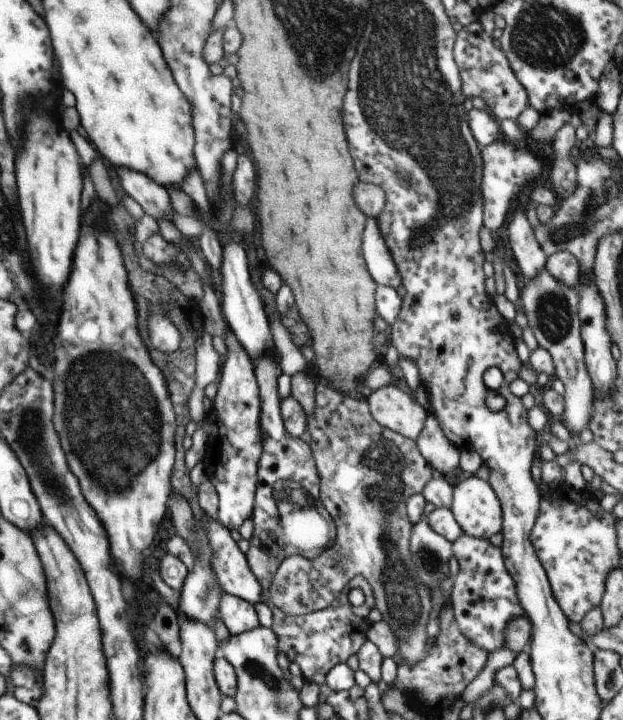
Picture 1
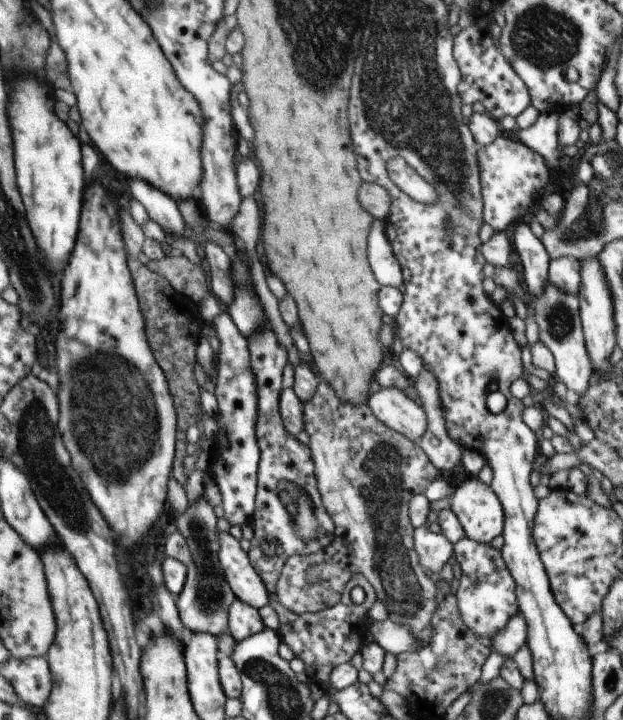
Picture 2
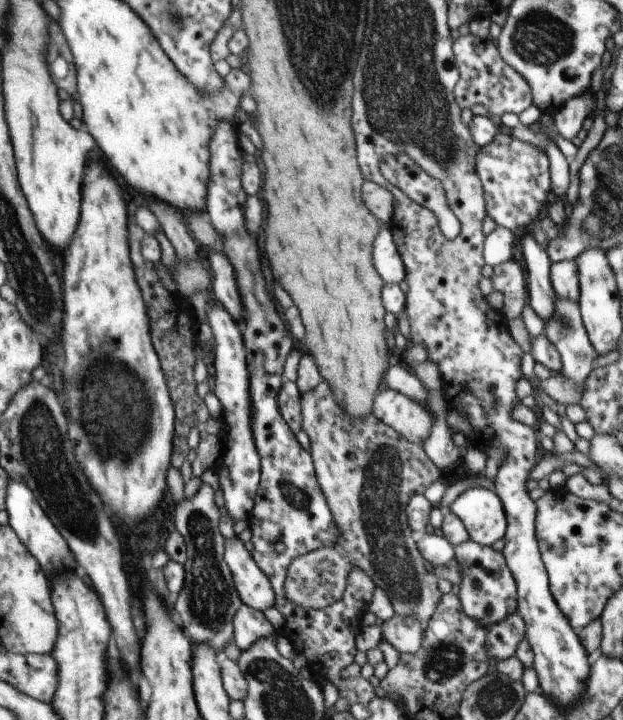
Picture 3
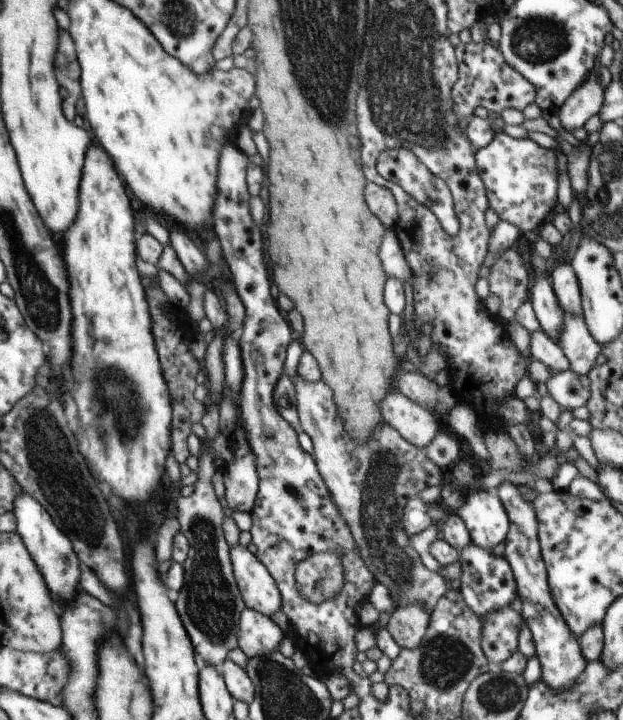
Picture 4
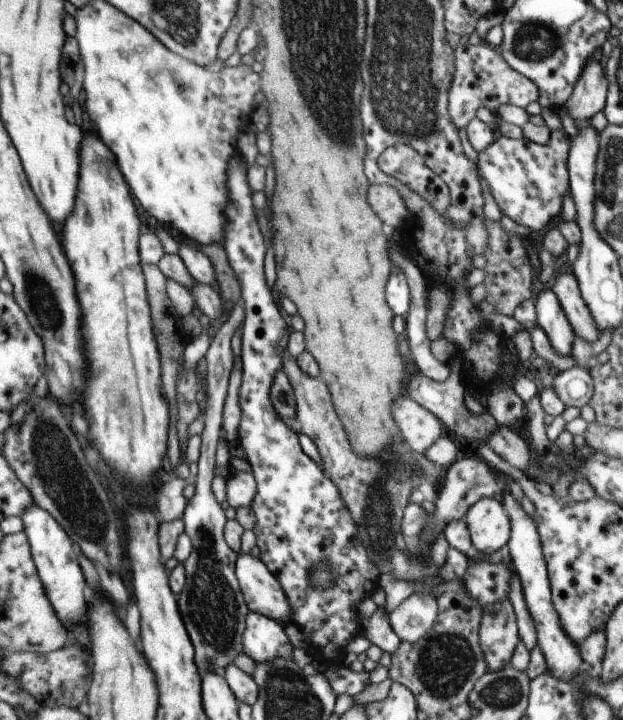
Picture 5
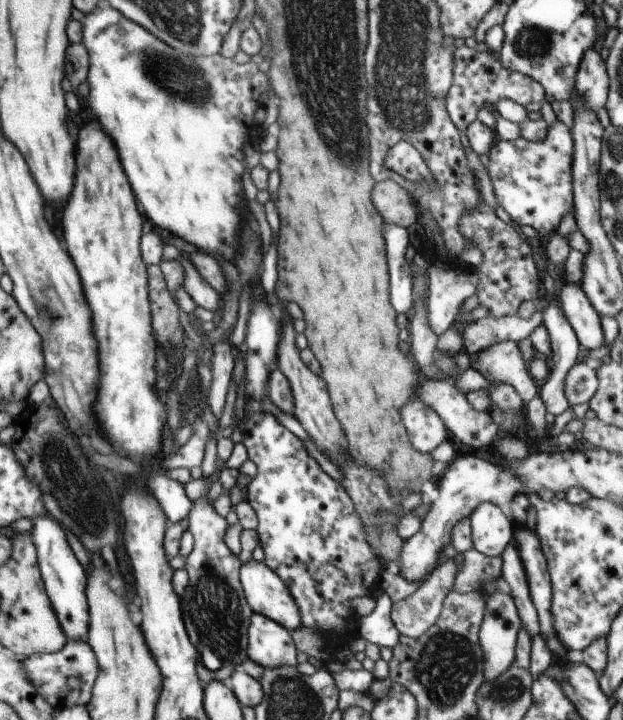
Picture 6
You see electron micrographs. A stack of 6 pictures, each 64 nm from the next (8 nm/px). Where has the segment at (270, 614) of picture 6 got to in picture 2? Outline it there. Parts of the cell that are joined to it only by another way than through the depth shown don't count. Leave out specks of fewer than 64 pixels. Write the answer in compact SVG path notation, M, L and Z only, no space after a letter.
M219 532L218 540L220 540L218 560L232 592L244 604L257 609L269 604L268 587L254 570L248 553L240 546L240 540L226 532Z

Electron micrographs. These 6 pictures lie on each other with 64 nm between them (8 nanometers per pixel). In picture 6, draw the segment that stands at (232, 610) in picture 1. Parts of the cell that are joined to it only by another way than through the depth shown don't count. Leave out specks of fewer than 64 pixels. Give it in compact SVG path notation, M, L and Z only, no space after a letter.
M257 613L250 618L248 657L262 668L297 666L297 650L290 632Z

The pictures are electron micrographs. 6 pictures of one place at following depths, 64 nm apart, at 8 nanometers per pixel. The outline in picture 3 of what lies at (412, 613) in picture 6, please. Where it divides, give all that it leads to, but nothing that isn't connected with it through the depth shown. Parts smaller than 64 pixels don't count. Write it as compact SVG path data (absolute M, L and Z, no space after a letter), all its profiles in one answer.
M393 616L382 624L382 638L400 653L417 652L423 644L425 628L413 617Z

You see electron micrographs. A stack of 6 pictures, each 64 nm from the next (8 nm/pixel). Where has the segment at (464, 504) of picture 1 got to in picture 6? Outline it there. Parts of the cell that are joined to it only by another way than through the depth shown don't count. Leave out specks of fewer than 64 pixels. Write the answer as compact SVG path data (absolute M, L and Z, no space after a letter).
M484 502L469 518L474 549L491 558L502 556L515 530L507 511Z

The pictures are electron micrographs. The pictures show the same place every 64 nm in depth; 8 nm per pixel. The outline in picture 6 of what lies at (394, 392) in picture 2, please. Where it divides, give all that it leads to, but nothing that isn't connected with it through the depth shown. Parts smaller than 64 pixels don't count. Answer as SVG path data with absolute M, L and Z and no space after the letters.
M412 400L402 406L400 414L412 446L422 454L434 450L450 436L442 418L430 406L420 404L420 400Z

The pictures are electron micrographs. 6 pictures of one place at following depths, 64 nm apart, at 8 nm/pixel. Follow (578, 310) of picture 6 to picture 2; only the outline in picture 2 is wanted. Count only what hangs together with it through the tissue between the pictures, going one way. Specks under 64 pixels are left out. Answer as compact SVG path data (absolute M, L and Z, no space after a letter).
M572 257L550 259L548 278L550 284L556 286L556 290L577 296L581 282L580 261Z

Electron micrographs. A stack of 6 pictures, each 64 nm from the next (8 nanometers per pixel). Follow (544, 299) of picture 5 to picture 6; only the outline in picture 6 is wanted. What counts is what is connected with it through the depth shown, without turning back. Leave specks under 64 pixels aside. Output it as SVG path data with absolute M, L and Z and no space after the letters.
M552 300L544 310L542 310L542 323L546 324L546 330L550 334L552 355L550 357L550 372L548 379L541 385L539 385L539 394L544 402L546 411L552 416L559 416L571 407L570 402L566 400L566 394L564 394L564 378L568 376L568 372L576 366L576 360L578 353L580 352L579 341L576 334L572 329L572 326L568 323L562 310L558 308L556 300Z

